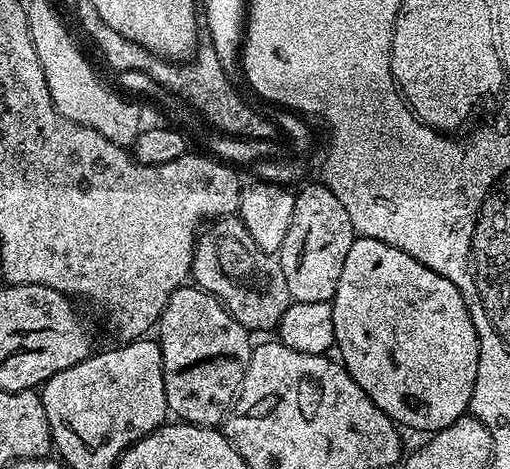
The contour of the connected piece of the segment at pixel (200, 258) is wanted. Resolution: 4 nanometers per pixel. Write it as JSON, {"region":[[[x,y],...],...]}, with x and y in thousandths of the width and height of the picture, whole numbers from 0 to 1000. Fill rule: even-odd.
{"region":[[[467,461],[420,467],[382,510],[375,593],[380,608],[429,638],[429,646],[488,708],[537,706],[575,642],[545,548],[512,537]]]}

